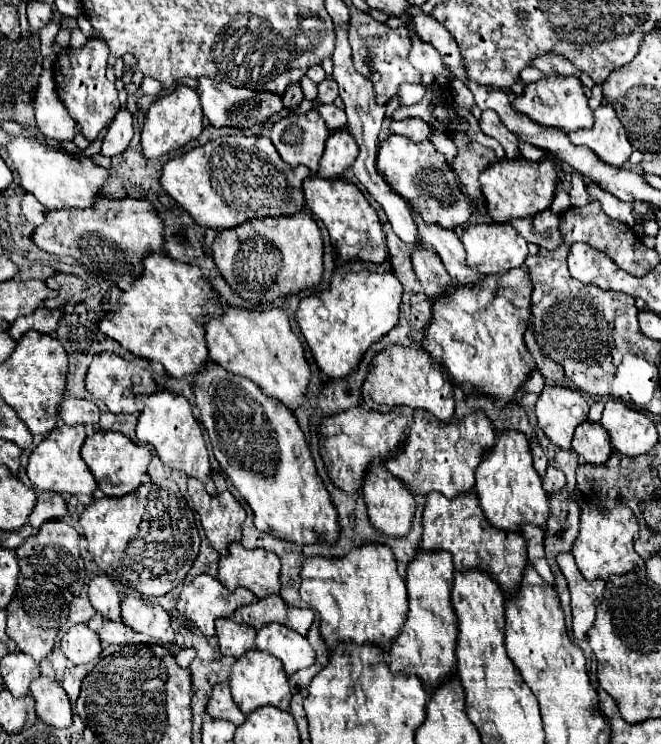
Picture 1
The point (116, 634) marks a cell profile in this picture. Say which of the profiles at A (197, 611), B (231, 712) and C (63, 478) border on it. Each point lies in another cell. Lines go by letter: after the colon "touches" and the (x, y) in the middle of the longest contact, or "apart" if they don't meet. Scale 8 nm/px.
A: apart
B: apart
C: apart

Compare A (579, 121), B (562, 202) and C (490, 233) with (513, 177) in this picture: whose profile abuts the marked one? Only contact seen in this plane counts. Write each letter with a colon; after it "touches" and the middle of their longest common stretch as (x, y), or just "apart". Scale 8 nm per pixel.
A: apart
B: touches (553, 198)
C: touches (499, 223)

